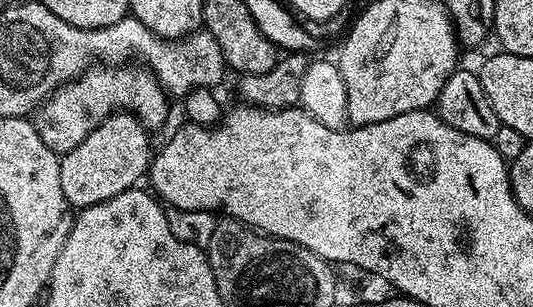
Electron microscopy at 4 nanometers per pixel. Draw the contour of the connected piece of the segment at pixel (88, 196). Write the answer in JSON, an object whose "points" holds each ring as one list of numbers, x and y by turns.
{"points":[[113,113,100,127,93,129,84,139,84,143,77,145,72,151,61,154,60,157,60,187,64,191,64,199,75,210,81,211,95,205,104,203,104,199,112,199,112,195,120,195,124,191,135,188,138,181,147,176,152,160,152,148,150,149,151,134,139,123,133,113]]}

